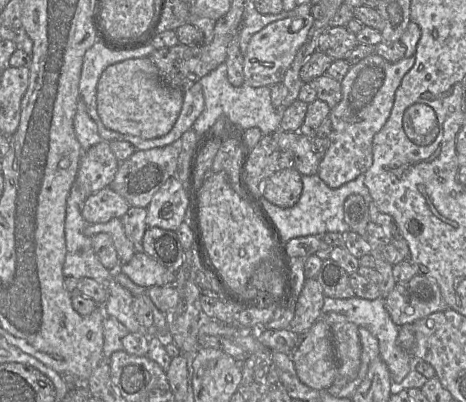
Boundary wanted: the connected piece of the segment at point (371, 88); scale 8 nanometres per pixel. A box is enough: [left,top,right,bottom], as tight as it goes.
[318,22,420,189]

